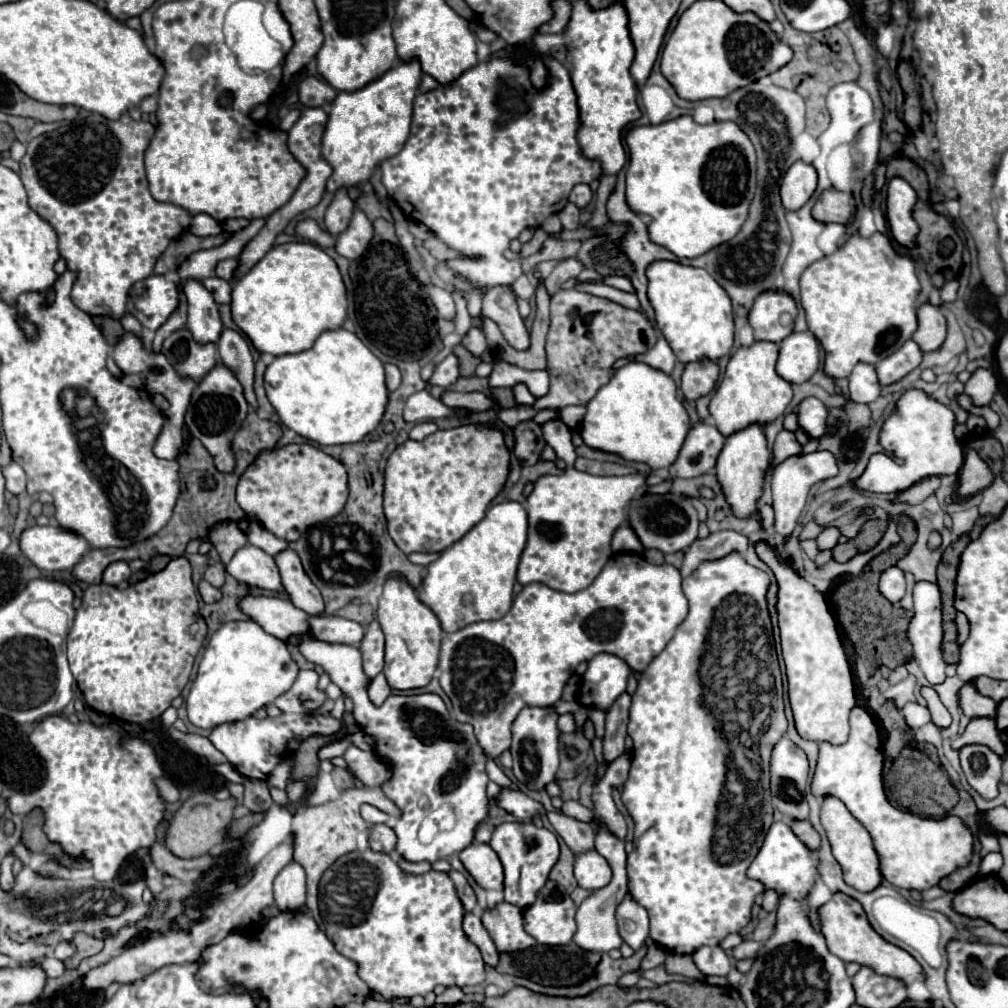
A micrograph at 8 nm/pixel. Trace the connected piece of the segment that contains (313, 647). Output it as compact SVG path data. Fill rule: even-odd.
M244 597L240 607L250 619L260 623L266 633L282 641L298 637L300 653L308 661L320 665L330 679L340 685L344 695L352 699L354 719L364 733L374 737L376 755L392 767L392 777L382 783L382 791L402 811L402 817L394 825L398 837L396 851L408 861L434 863L436 859L448 859L472 845L476 827L486 821L490 809L486 795L486 785L490 781L486 775L486 753L480 749L472 725L456 721L436 693L392 693L380 707L372 705L368 697L372 679L364 677L360 651L352 645L312 639L308 615L290 601Z

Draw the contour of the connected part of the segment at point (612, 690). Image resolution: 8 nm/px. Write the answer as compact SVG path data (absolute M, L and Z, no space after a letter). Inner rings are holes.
M598 653L582 677L576 701L584 707L608 711L612 703L626 691L630 667L616 655Z

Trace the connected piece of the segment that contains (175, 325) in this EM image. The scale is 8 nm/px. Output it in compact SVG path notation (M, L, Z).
M180 293L180 307L178 307L176 313L172 313L172 317L156 331L152 349L154 349L154 351L160 351L160 349L162 349L162 341L164 341L170 333L174 333L176 329L182 329L182 327L184 327L184 321L186 321L186 299L184 299L184 293Z

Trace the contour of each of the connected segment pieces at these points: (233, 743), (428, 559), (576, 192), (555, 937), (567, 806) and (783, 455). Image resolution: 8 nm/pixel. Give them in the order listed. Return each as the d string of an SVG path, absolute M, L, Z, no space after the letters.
M302 669L294 681L294 685L290 687L290 691L286 691L282 697L276 699L276 707L282 711L282 715L278 717L266 717L266 719L256 719L256 717L248 717L242 721L234 721L234 723L224 723L218 725L212 735L210 741L216 745L216 749L220 749L226 759L248 779L266 779L270 775L270 769L274 769L280 761L282 755L286 757L286 747L290 745L290 741L306 741L308 737L314 735L336 735L342 729L342 723L330 715L316 715L316 711L322 707L322 703L326 701L326 693L318 687L318 673L314 669Z
M411 553L408 559L411 563L427 566L435 561L440 556L440 553Z
M584 183L584 185L576 185L576 187L572 189L572 193L570 193L570 201L576 203L580 209L586 207L590 199L592 199L592 191L590 191L590 187L588 187L586 183Z
M548 881L540 889L536 901L524 909L524 929L542 945L566 945L572 941L572 935L576 933L574 913L576 905L566 893L566 889L560 887L556 881Z
M564 801L562 813L564 813L564 815L570 815L570 817L576 817L576 819L580 819L580 821L586 821L586 823L592 819L592 811L586 809L584 805L580 805L578 801Z
M784 429L784 431L780 431L780 433L778 433L778 437L776 437L776 441L774 441L774 447L772 447L772 451L774 451L772 467L780 465L780 463L782 463L782 461L786 461L788 457L796 455L800 449L802 449L802 447L800 447L800 443L796 441L794 433L790 433L790 431L786 431L786 429Z

